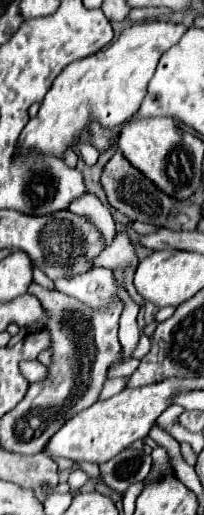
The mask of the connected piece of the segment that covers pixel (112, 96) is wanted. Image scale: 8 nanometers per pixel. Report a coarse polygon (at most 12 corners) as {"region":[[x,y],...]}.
{"region":[[152,20],[70,64],[18,146],[64,156],[142,104],[188,28]]}

